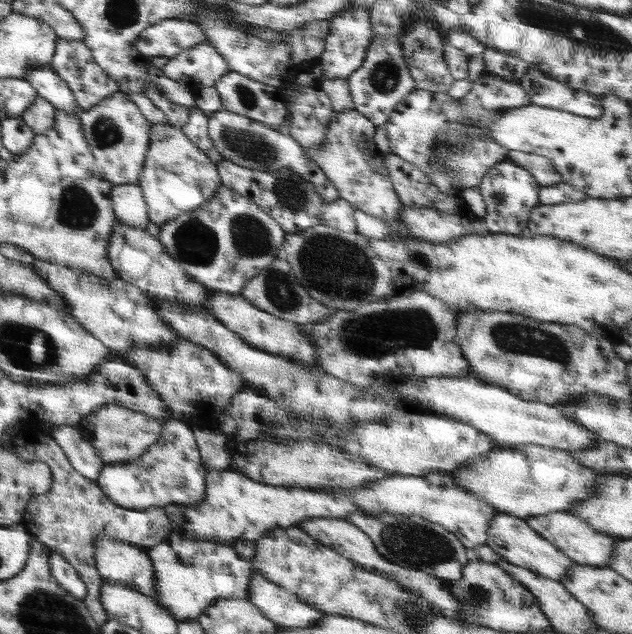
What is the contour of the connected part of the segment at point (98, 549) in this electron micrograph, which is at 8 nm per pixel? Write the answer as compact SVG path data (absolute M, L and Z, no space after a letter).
M99 536L95 540L95 567L105 581L129 586L157 601L155 569L145 549Z

